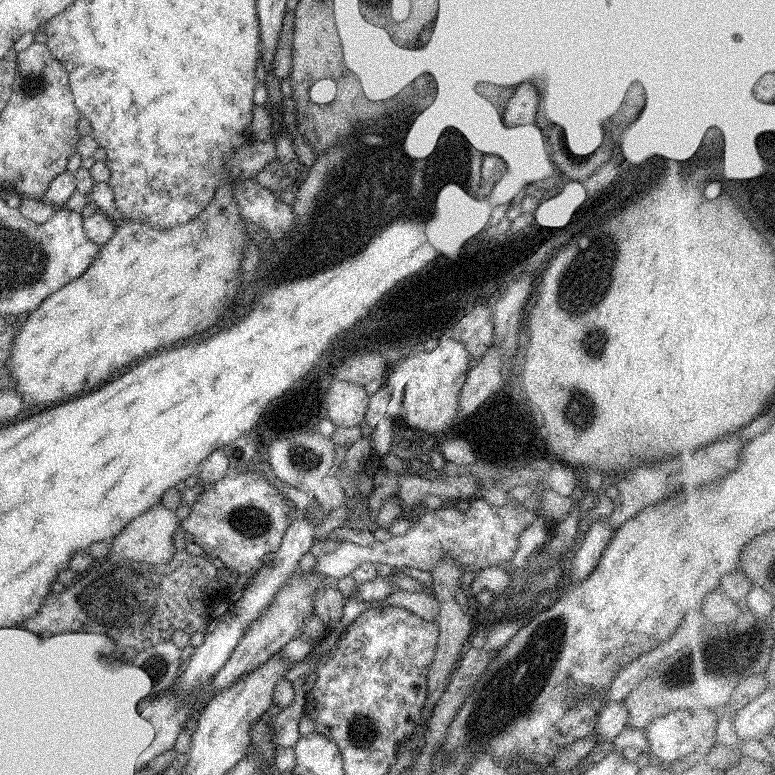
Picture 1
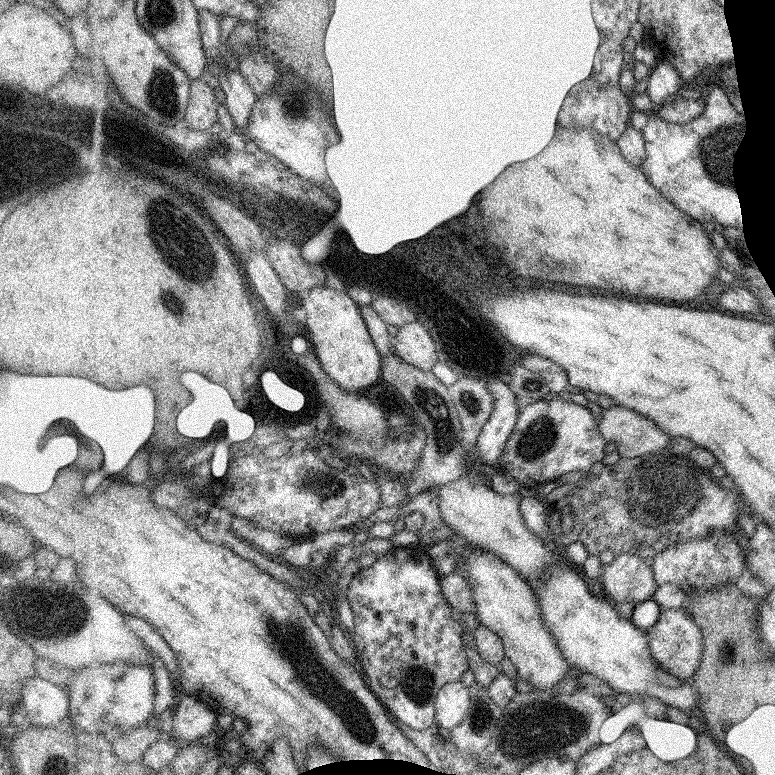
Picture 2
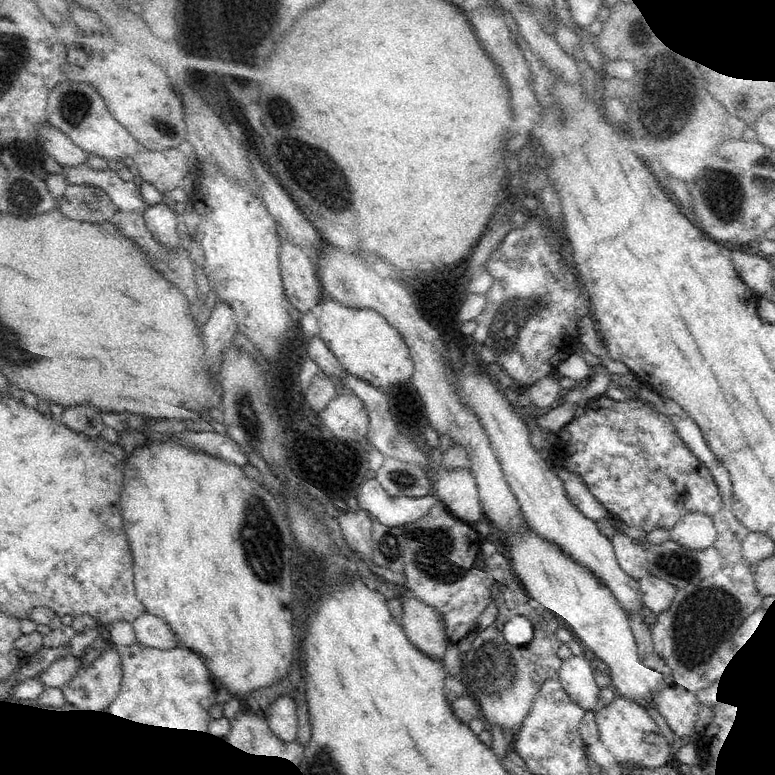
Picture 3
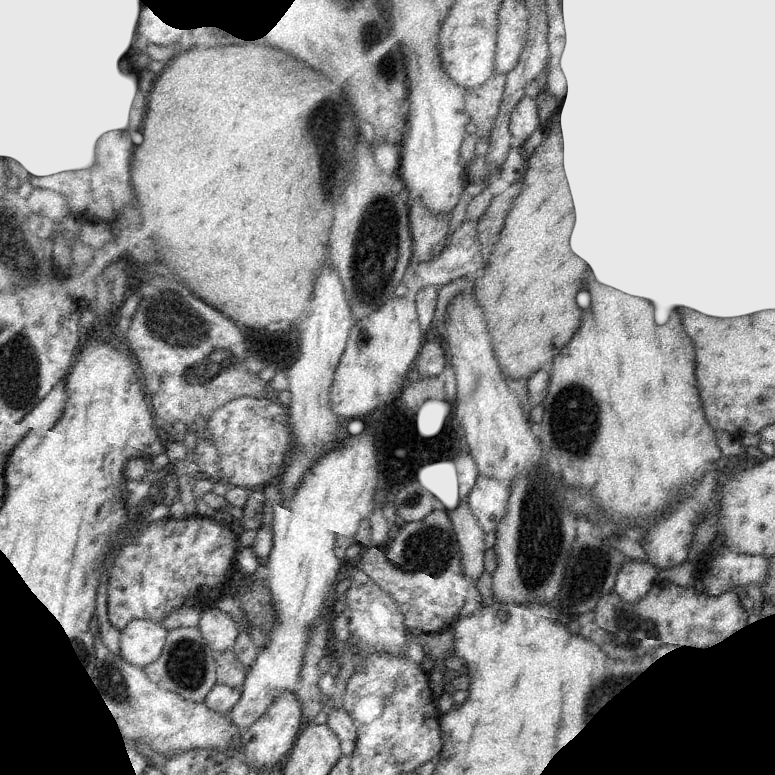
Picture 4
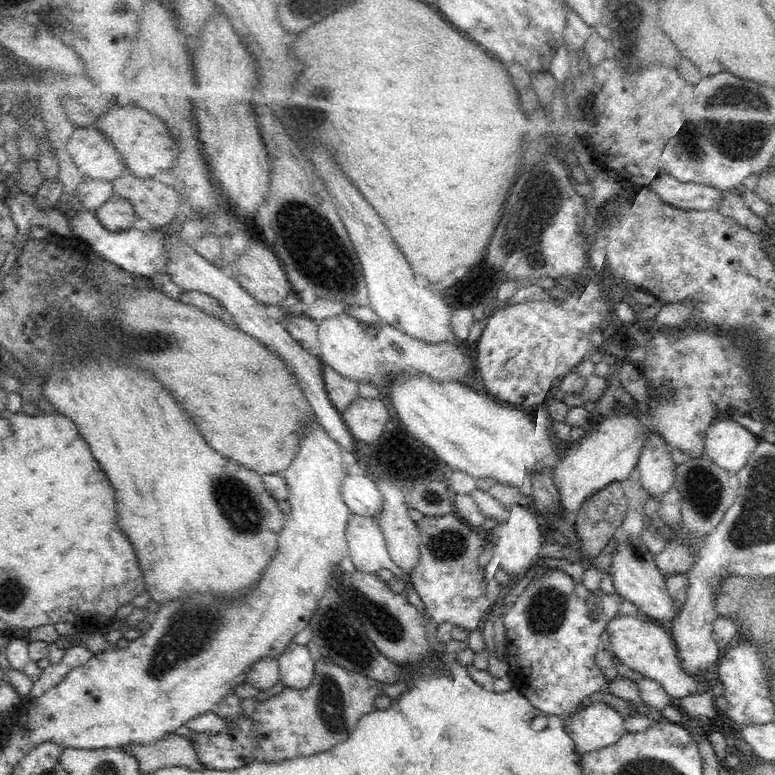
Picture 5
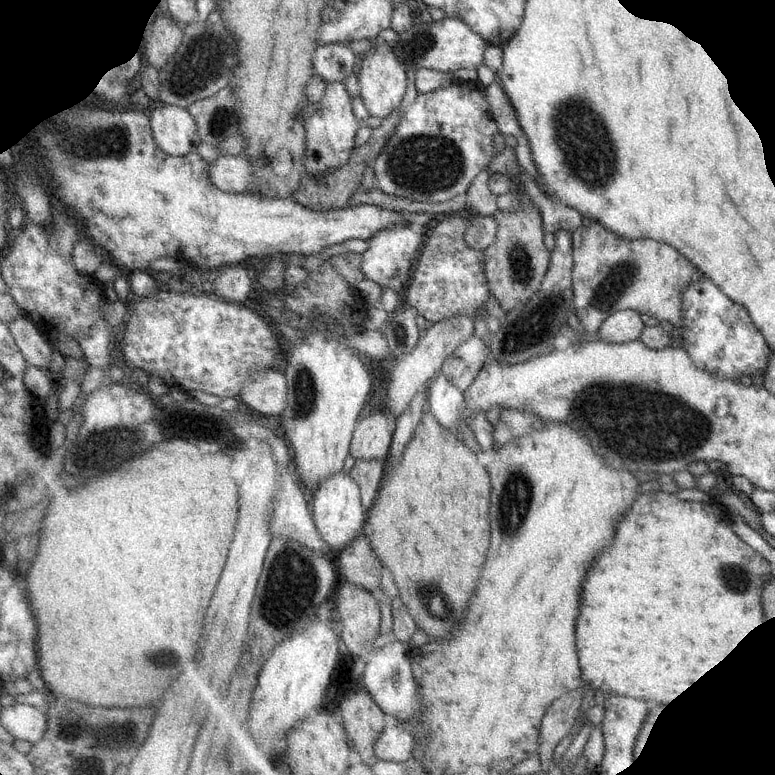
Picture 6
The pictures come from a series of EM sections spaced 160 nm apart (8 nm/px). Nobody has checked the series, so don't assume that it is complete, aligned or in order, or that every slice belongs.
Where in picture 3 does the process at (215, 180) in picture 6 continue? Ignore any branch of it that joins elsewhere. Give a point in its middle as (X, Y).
(633, 558)

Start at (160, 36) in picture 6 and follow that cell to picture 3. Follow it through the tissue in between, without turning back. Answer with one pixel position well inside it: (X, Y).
(774, 577)

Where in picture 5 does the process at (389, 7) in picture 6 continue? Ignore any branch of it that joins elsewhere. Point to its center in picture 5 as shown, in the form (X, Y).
(759, 534)

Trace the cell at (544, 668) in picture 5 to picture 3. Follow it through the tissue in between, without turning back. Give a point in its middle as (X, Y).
(549, 742)

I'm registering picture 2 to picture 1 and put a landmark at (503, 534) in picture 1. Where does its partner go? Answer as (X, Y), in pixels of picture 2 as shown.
(285, 490)

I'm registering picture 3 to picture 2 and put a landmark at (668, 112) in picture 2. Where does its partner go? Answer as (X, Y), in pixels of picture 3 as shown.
(107, 669)

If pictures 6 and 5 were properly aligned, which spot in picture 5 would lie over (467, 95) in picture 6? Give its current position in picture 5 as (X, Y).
(563, 684)

